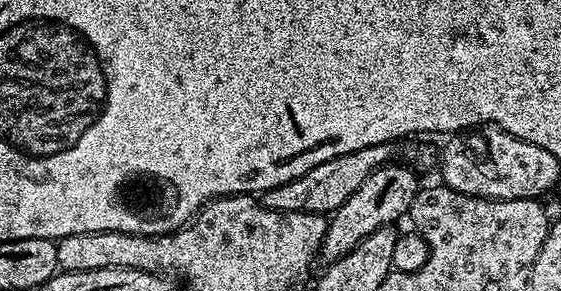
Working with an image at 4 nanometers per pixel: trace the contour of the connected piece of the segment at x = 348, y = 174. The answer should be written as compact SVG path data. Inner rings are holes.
M374 144L365 150L353 150L349 154L341 154L337 158L329 158L329 162L321 162L313 166L305 174L293 178L289 183L276 188L270 188L262 193L261 203L265 208L272 208L275 212L318 212L330 214L336 212L369 178L374 168L382 168L392 159L391 144Z

